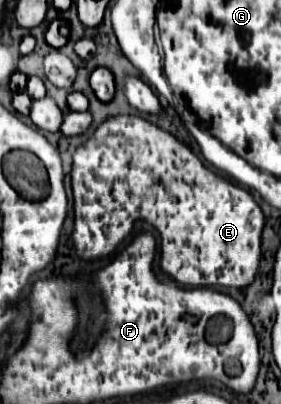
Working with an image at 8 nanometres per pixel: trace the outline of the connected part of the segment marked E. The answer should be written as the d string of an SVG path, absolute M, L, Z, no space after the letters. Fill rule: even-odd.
M116 116L96 128L92 138L74 152L72 166L74 190L74 246L80 258L102 258L134 230L138 220L148 222L160 232L160 266L176 282L186 286L232 286L252 284L260 262L260 234L264 214L248 190L210 172L200 158L172 134L136 116Z

